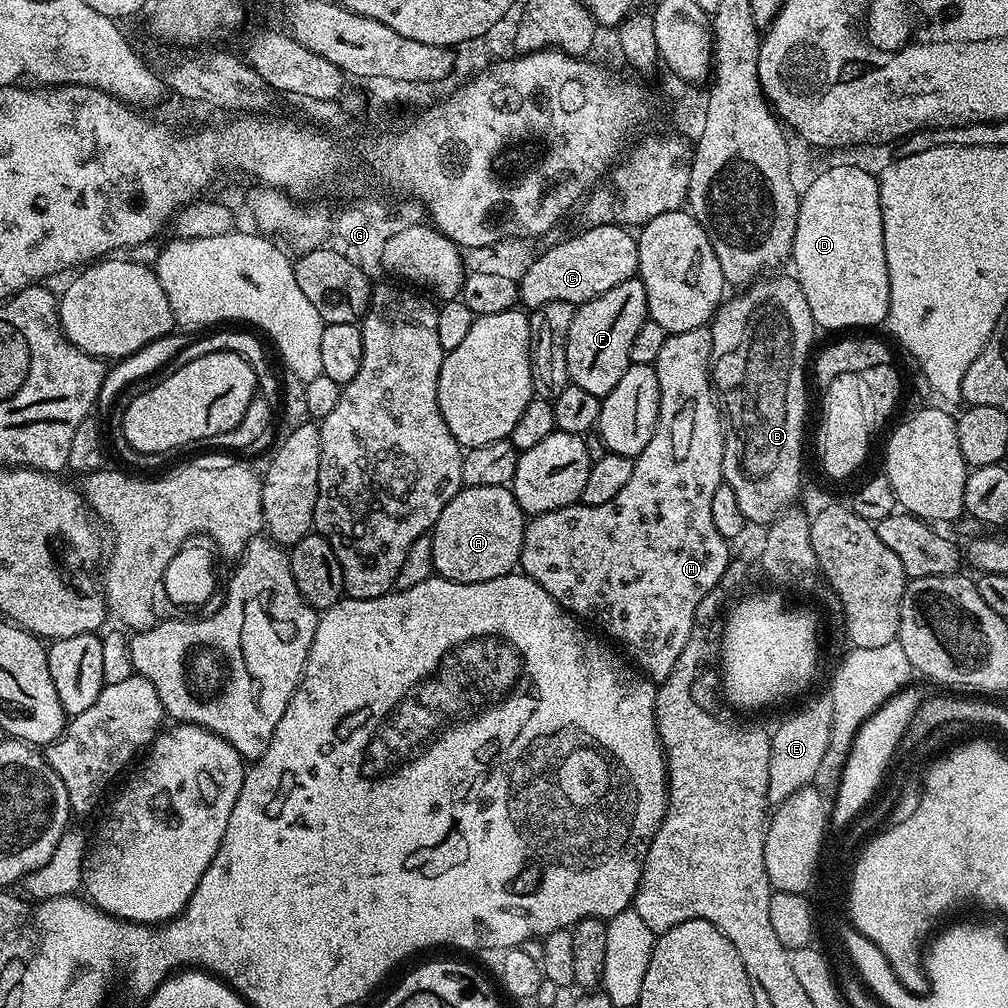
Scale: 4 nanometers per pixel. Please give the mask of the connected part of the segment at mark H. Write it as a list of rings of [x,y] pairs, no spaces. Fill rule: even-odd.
[[[705,326],[685,332],[671,333],[666,338],[665,344],[662,345],[662,351],[659,352],[654,365],[660,387],[658,422],[654,426],[654,434],[650,438],[650,442],[646,442],[646,450],[642,450],[642,454],[634,457],[634,474],[630,474],[630,482],[626,482],[626,486],[622,486],[622,490],[618,490],[618,494],[614,494],[614,498],[610,498],[610,502],[602,502],[602,506],[590,506],[577,502],[565,508],[543,512],[541,516],[532,516],[527,521],[520,551],[519,567],[522,569],[523,575],[538,582],[538,586],[542,586],[542,590],[546,590],[546,594],[553,596],[573,616],[589,625],[597,624],[597,626],[592,626],[599,629],[609,641],[619,645],[623,655],[645,676],[656,682],[664,680],[670,674],[670,670],[674,670],[674,662],[678,662],[678,654],[682,654],[682,646],[686,646],[693,628],[698,623],[696,619],[698,602],[702,602],[702,598],[706,598],[706,594],[710,594],[710,590],[719,588],[720,579],[722,574],[726,574],[730,559],[729,541],[724,540],[722,534],[718,534],[718,530],[714,530],[714,518],[710,518],[710,501],[714,498],[714,490],[718,490],[718,486],[724,479],[724,421],[718,401],[712,391],[711,362],[711,327]]]

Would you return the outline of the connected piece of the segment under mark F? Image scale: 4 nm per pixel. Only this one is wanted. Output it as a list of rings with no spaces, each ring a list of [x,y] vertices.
[[[638,278],[618,282],[618,286],[606,290],[606,294],[598,294],[598,298],[579,305],[566,338],[569,381],[601,398],[610,394],[610,390],[618,386],[618,378],[626,374],[630,346],[646,319],[649,319],[646,286]]]

